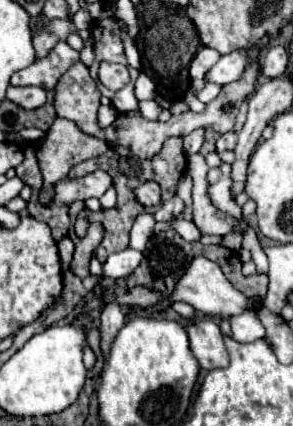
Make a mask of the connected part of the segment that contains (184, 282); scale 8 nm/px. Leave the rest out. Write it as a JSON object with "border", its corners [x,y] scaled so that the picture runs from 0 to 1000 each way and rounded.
{"border":[[[669,599],[648,613],[635,641],[614,650],[594,683],[580,688],[580,707],[628,707],[710,744],[737,744],[737,739],[792,744],[792,739],[826,735],[833,725],[874,725],[881,721],[881,711],[860,711],[860,702],[846,702],[840,692],[826,692],[819,683],[795,676],[744,622],[717,608],[703,608],[696,599]]]}

